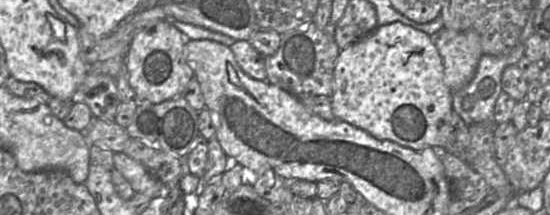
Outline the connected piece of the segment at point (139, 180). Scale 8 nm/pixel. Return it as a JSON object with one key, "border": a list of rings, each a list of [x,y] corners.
{"border":[[[123,152],[114,153],[114,166],[130,183],[135,193],[142,193],[151,198],[159,195],[168,197],[171,189],[164,187],[140,162]]]}

